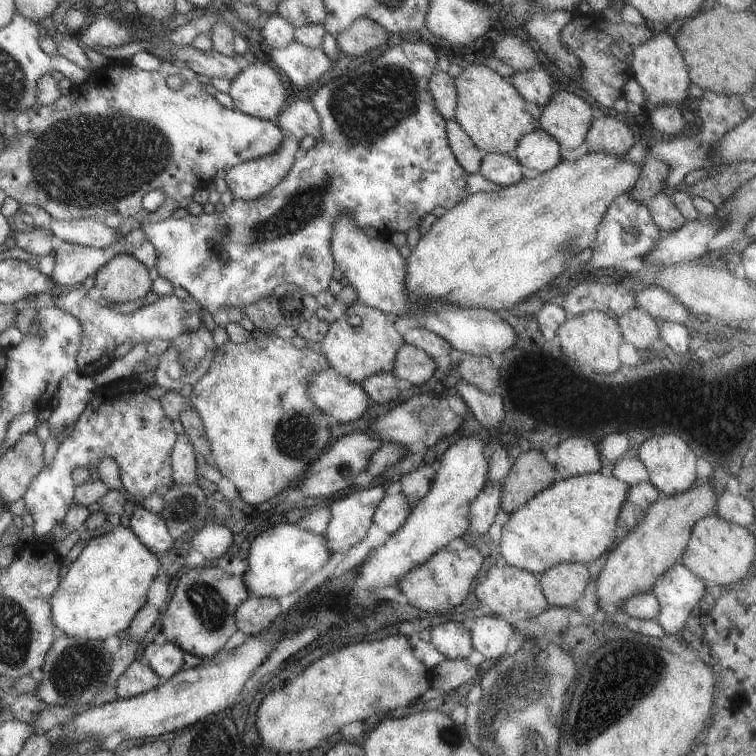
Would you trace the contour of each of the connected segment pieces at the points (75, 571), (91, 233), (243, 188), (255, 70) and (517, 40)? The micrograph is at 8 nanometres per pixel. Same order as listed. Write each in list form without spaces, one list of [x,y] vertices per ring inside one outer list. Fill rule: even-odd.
[[[137,505],[128,527],[117,525],[111,531],[87,539],[50,596],[50,619],[55,632],[88,641],[104,641],[125,631],[146,601],[151,581],[162,571],[160,557],[173,542],[167,529],[157,513]]]
[[[50,219],[47,226],[45,226],[45,230],[61,241],[93,247],[94,249],[107,248],[123,238],[118,233],[118,229],[109,228],[91,219],[77,219],[74,221]]]
[[[284,133],[282,145],[274,153],[226,169],[224,181],[232,198],[253,201],[269,192],[289,170],[298,142],[289,133]]]
[[[266,62],[243,64],[230,80],[228,91],[233,106],[243,114],[273,121],[286,105],[280,74]]]
[[[504,32],[503,38],[493,46],[493,54],[503,64],[514,71],[524,71],[537,67],[535,52],[522,38]]]

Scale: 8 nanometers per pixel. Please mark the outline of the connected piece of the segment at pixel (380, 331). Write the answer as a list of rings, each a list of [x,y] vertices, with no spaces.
[[[354,302],[340,318],[329,323],[319,343],[321,354],[328,366],[348,381],[360,382],[378,372],[390,373],[397,349],[404,343],[393,327],[394,317],[376,308]]]

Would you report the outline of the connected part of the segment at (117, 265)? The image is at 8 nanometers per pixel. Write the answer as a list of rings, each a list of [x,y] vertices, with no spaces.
[[[117,253],[89,280],[108,303],[133,302],[150,292],[147,267],[133,255]]]

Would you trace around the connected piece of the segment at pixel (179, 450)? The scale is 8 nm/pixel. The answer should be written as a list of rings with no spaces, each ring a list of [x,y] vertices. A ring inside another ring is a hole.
[[[185,434],[177,435],[170,450],[172,481],[179,484],[193,485],[197,480],[194,450]]]

